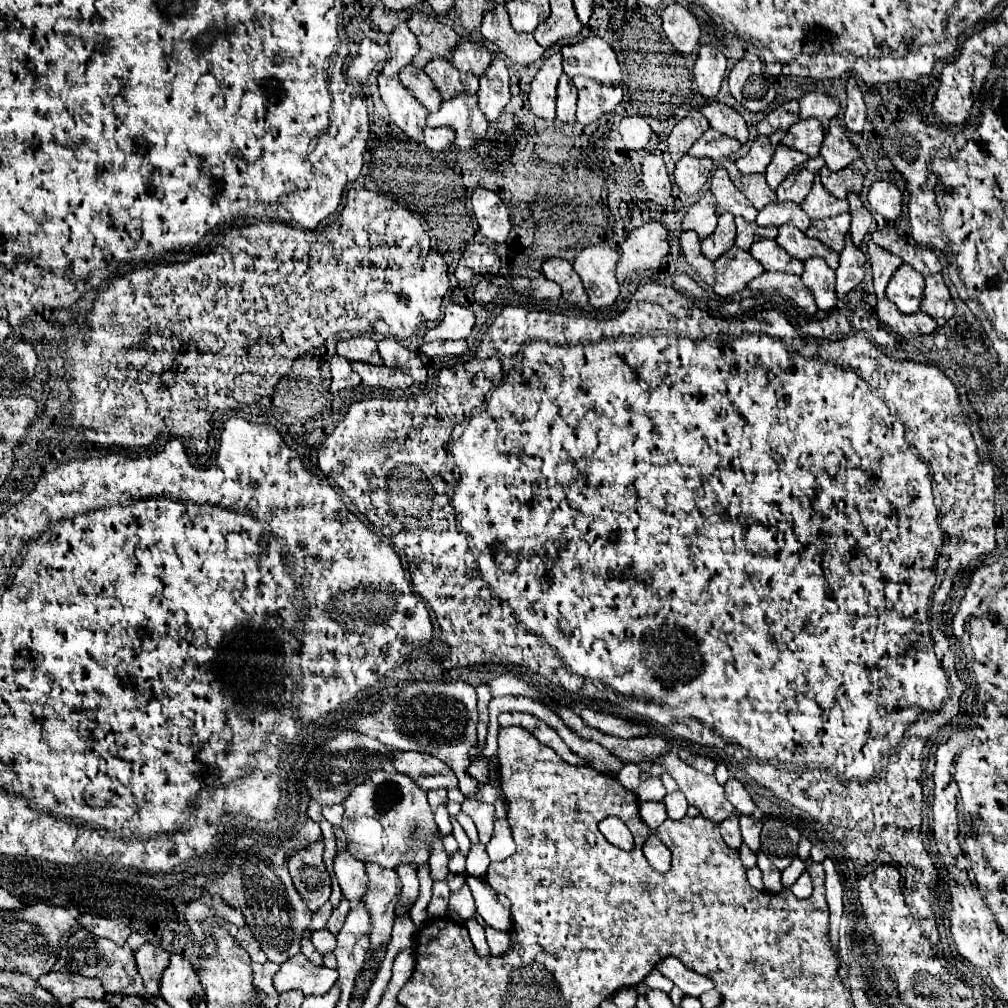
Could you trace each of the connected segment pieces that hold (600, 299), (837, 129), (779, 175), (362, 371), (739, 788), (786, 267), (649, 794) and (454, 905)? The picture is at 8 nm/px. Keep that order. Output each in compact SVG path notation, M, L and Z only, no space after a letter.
M600 245L582 249L580 255L574 259L574 269L580 275L594 307L614 305L620 293L620 283L616 279L618 261L620 255L614 249Z
M832 119L830 121L830 129L828 129L826 137L824 137L820 155L826 159L826 165L832 171L840 171L846 165L850 165L852 161L860 159L860 151L846 137L846 131L838 123L838 119Z
M778 145L778 149L776 149L776 153L774 153L774 157L772 157L772 161L770 161L770 165L768 165L768 169L766 169L766 181L768 181L768 185L776 191L776 187L780 185L780 181L796 167L796 165L800 165L800 163L804 163L804 161L808 161L808 155L804 157L804 153L800 153L800 151L794 151L794 149L788 149L786 145Z
M360 361L352 362L352 369L356 371L361 378L364 386L380 387L382 381L388 381L393 368L385 365L368 365L368 363L360 363Z
M730 779L728 785L724 785L726 789L726 799L742 813L742 815L752 815L754 813L754 803L748 795L748 791L744 789L744 785L738 779Z
M774 239L756 241L752 245L750 253L754 259L758 259L764 265L766 271L786 271L786 273L794 273L794 275L802 275L802 271L804 271L804 261L786 253Z
M652 777L640 783L640 787L636 789L636 795L640 801L662 801L666 795L666 789L658 777Z
M462 885L458 893L450 895L448 911L456 911L462 919L474 919L476 917L476 905L468 885Z

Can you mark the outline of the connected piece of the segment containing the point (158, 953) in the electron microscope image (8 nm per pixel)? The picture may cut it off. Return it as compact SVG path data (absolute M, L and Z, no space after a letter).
M142 945L136 953L136 969L144 981L144 989L150 995L158 993L158 985L160 985L160 975L168 965L170 953L166 949L162 949L160 945Z

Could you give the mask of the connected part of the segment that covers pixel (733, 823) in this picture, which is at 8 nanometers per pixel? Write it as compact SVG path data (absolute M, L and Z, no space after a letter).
M732 815L728 817L726 821L720 823L720 833L722 833L722 839L726 841L728 847L732 849L738 849L742 845L742 837L740 837L740 827L738 827L738 819Z

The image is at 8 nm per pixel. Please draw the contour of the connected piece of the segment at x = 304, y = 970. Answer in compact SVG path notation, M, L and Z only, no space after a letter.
M302 953L296 955L296 957L290 957L288 961L284 961L278 969L278 973L274 975L274 987L278 993L284 993L284 991L302 991L304 995L322 995L326 993L338 979L338 973L332 971L332 969L326 969L326 967L316 967L312 961L308 961Z

